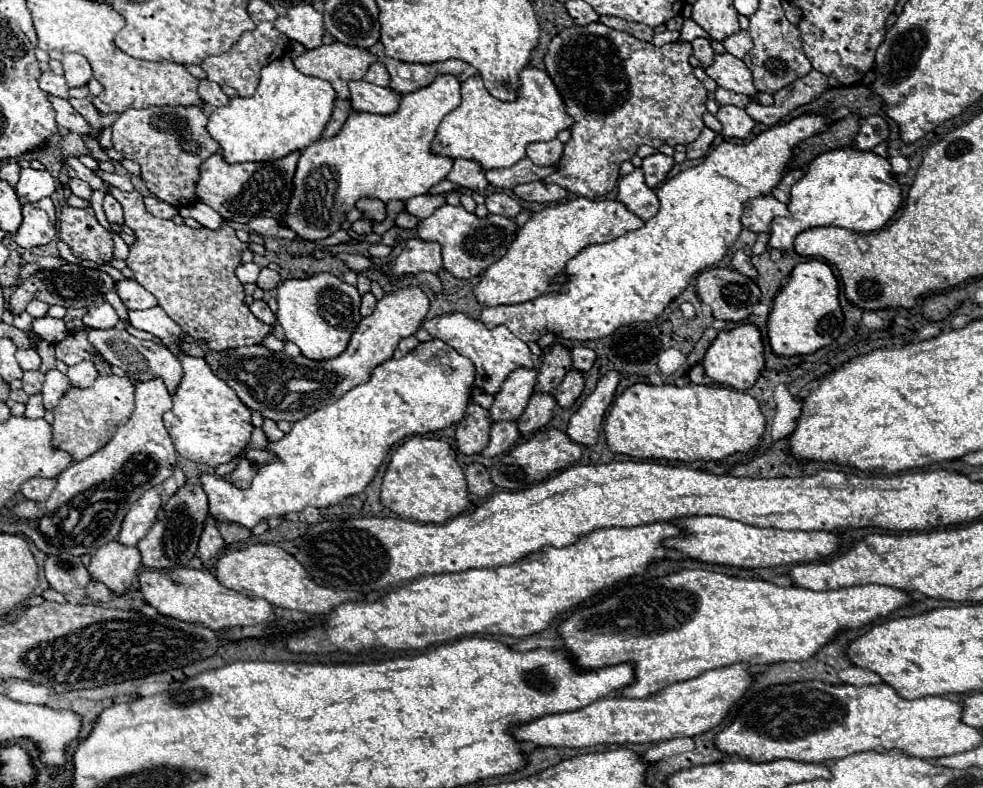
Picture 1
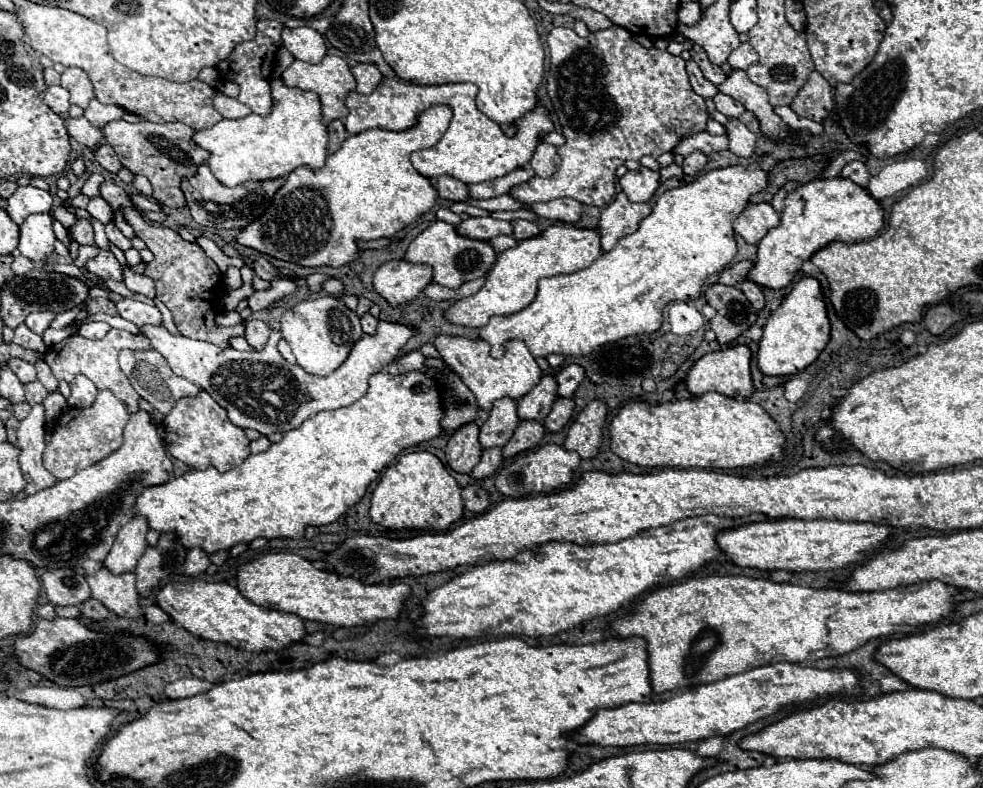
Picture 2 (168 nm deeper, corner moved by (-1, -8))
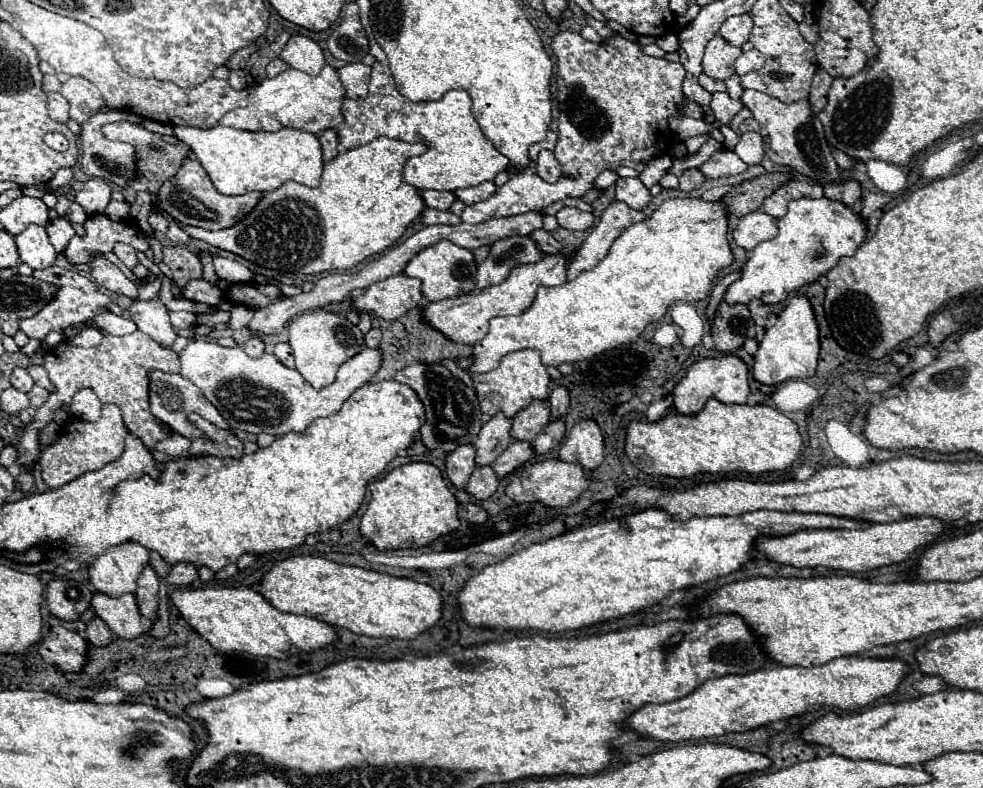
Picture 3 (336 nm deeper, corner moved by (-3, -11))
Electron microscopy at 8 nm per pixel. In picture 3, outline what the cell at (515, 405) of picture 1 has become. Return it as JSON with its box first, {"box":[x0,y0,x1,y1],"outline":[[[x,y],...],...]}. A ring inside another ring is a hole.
{"box":[475,412,513,466],"outline":[[[503,412],[495,414],[487,424],[483,424],[477,440],[475,440],[475,464],[477,466],[489,466],[497,460],[499,454],[503,454],[509,444],[513,442],[511,438],[511,420],[503,416]]]}

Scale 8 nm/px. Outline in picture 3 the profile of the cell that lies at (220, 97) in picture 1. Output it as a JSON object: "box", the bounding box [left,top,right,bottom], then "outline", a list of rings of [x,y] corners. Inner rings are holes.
{"box":[219,108,261,132],"outline":[[[237,108],[237,110],[231,110],[227,112],[221,120],[219,120],[221,126],[231,126],[231,128],[239,128],[239,130],[249,130],[249,132],[259,132],[261,130],[261,124],[259,120],[247,112],[245,108]]]}

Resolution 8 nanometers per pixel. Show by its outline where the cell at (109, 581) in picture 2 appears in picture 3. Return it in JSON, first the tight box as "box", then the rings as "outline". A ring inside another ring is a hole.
{"box":[91,594,143,640],"outline":[[[95,594],[91,606],[117,638],[133,640],[143,634],[141,614],[133,594],[123,594],[117,600],[105,594]]]}

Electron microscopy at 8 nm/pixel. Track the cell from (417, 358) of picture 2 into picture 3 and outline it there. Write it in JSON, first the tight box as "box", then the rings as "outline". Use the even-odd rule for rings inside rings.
{"box":[395,362,481,454],"outline":[[[413,362],[411,366],[399,370],[395,380],[413,388],[425,406],[427,420],[419,432],[421,442],[427,450],[443,450],[445,454],[451,454],[455,448],[475,442],[475,436],[481,430],[479,400],[475,392],[467,388],[457,376],[453,376],[445,366]]]}

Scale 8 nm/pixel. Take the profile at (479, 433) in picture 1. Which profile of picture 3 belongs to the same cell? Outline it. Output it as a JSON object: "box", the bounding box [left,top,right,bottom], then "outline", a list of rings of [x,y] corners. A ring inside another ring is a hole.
{"box":[445,444,475,488],"outline":[[[471,444],[459,446],[455,452],[447,456],[445,468],[451,484],[457,488],[465,488],[471,472],[475,470],[475,448]]]}

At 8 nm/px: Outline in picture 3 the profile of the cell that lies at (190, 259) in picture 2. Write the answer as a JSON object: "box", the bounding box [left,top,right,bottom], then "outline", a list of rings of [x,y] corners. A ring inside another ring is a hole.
{"box":[163,246,203,288],"outline":[[[165,246],[163,262],[173,270],[173,278],[181,288],[187,284],[187,280],[201,278],[203,274],[199,258],[193,252],[189,252],[185,246]]]}

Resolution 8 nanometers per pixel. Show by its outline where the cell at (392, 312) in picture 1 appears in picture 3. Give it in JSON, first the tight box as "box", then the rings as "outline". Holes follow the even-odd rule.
{"box":[179,342,381,436],"outline":[[[195,342],[185,346],[185,350],[179,354],[181,358],[181,374],[191,380],[203,394],[205,398],[219,410],[219,414],[227,420],[227,424],[233,430],[243,430],[243,432],[253,432],[253,434],[273,434],[273,436],[283,436],[289,432],[305,432],[305,428],[323,416],[333,416],[339,412],[341,404],[363,384],[367,384],[375,372],[381,368],[381,352],[373,348],[365,348],[347,362],[339,366],[337,380],[321,390],[315,390],[309,382],[303,380],[303,376],[295,368],[283,366],[273,354],[263,354],[261,358],[249,358],[241,348],[225,348],[215,342]]]}

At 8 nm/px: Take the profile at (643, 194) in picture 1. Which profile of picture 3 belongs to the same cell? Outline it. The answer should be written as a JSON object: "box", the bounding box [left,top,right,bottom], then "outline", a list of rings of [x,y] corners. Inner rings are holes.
{"box":[567,202,645,280],"outline":[[[613,202],[597,220],[597,224],[591,228],[589,236],[583,240],[583,244],[569,256],[567,260],[567,280],[577,278],[581,272],[595,268],[603,256],[607,256],[611,244],[615,238],[629,228],[631,224],[643,222],[645,214],[633,208],[627,208],[623,202]]]}

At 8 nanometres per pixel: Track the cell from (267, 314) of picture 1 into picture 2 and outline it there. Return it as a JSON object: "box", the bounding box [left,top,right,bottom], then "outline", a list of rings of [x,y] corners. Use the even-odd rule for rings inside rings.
{"box":[245,319,271,351],"outline":[[[251,319],[251,321],[245,323],[245,339],[257,351],[261,351],[265,347],[265,343],[269,339],[269,333],[271,333],[271,329],[269,329],[269,325],[265,321]]]}

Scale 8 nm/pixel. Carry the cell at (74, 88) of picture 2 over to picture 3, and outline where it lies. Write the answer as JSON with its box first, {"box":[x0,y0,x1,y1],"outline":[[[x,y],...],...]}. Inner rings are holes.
{"box":[61,76,105,124],"outline":[[[73,76],[69,78],[63,88],[61,88],[61,94],[67,98],[69,102],[69,116],[77,122],[77,124],[83,124],[87,122],[95,112],[99,112],[105,102],[103,102],[103,96],[101,92],[85,78],[81,76]]]}

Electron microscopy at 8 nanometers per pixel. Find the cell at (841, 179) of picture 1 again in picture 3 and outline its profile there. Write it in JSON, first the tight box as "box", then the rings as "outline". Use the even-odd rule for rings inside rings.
{"box":[727,198,866,304],"outline":[[[829,198],[793,200],[787,216],[777,220],[777,228],[779,232],[773,240],[755,246],[753,256],[741,270],[741,278],[727,288],[727,304],[749,304],[755,298],[763,304],[783,302],[801,286],[825,276],[837,266],[839,258],[853,256],[866,235],[866,224],[862,217],[841,202],[833,202]]]}

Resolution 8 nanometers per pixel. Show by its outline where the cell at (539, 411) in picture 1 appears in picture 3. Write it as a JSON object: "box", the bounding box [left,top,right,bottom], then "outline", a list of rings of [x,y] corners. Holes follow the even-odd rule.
{"box":[493,442,533,478],"outline":[[[513,442],[493,464],[493,470],[497,474],[497,478],[505,478],[507,474],[511,474],[515,468],[519,468],[521,464],[525,464],[527,460],[531,460],[533,456],[533,448],[527,442]]]}

